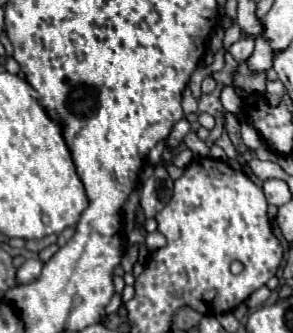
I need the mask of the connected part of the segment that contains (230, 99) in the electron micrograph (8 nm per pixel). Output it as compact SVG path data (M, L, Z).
M225 87L220 95L220 100L226 112L239 115L244 106L244 100L239 97L233 87Z

